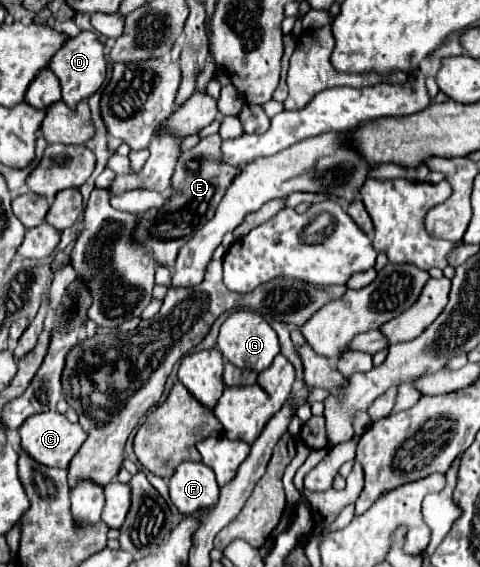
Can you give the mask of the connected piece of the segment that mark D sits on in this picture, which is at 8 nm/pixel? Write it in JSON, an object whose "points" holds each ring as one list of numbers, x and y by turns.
{"points":[[83,31,77,37,71,37,63,49,59,51,59,55,55,55,51,59,49,69,55,73,55,77,61,83,61,93,63,93,63,101,75,109,79,101,89,99,105,81,105,73,107,73,107,59,105,59,105,51,103,51,103,43,97,39,95,33,91,31]]}

